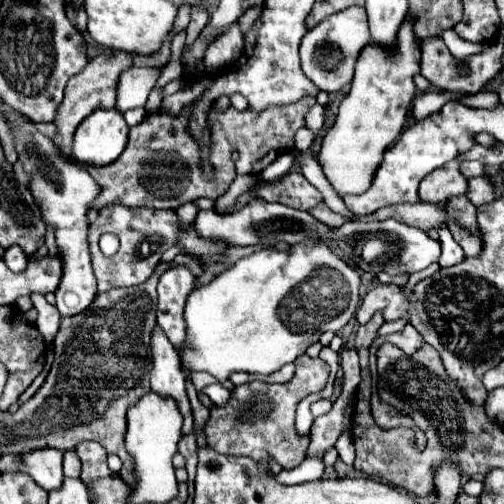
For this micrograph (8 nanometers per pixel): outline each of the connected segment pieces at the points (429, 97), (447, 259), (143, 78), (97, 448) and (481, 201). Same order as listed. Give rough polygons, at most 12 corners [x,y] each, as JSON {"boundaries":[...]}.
{"boundaries":[[[424,92],[414,98],[414,118],[438,112],[462,92]],[[438,226],[442,244],[440,266],[456,264],[464,258],[462,248],[446,226]],[[136,68],[120,76],[116,110],[142,108],[162,68]],[[84,440],[76,446],[80,478],[88,486],[112,474],[106,450]],[[484,176],[468,180],[466,196],[484,206],[496,200],[496,186]]]}

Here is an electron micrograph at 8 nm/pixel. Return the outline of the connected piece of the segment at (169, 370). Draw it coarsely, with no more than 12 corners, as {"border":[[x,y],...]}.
{"border":[[156,324],[150,336],[150,386],[172,396],[192,428],[190,402],[174,344]]}

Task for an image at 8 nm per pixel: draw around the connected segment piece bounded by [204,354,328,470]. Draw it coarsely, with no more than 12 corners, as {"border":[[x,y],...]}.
{"border":[[304,354],[290,382],[236,386],[212,408],[208,446],[296,468],[310,442],[296,406],[328,364]]}

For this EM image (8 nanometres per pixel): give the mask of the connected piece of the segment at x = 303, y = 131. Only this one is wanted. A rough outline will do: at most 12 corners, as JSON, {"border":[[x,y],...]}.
{"border":[[310,128],[296,132],[296,148],[306,152],[314,142]]}

